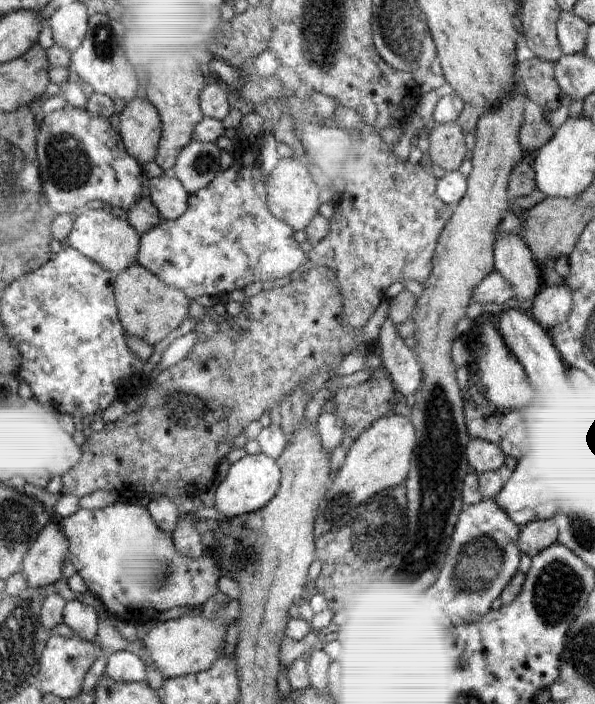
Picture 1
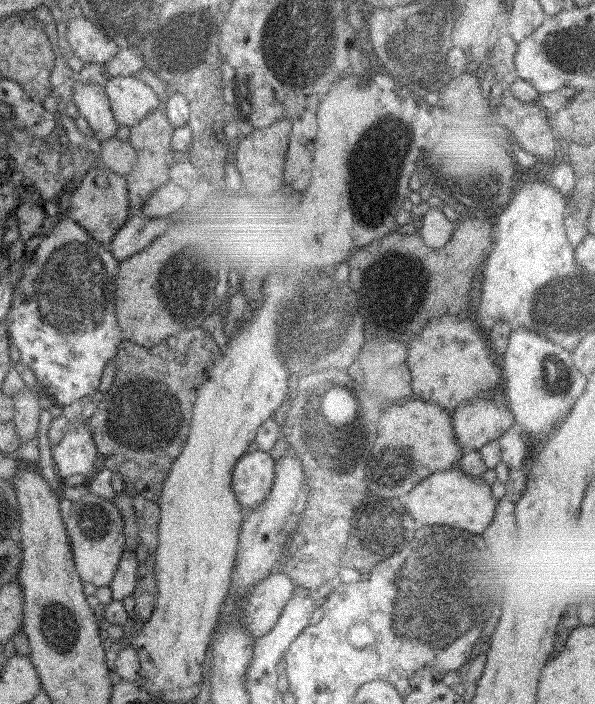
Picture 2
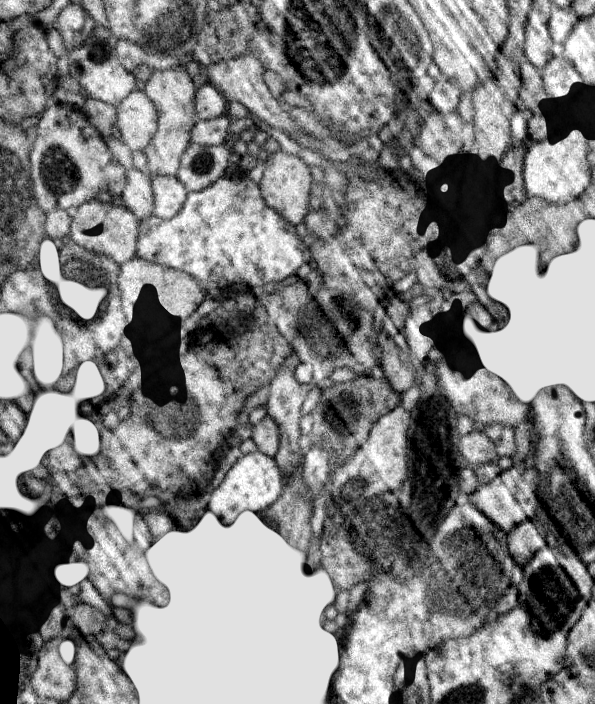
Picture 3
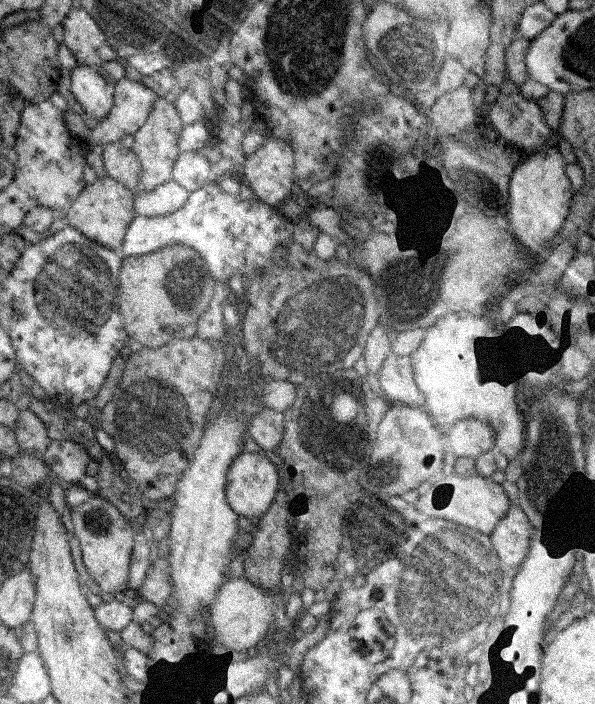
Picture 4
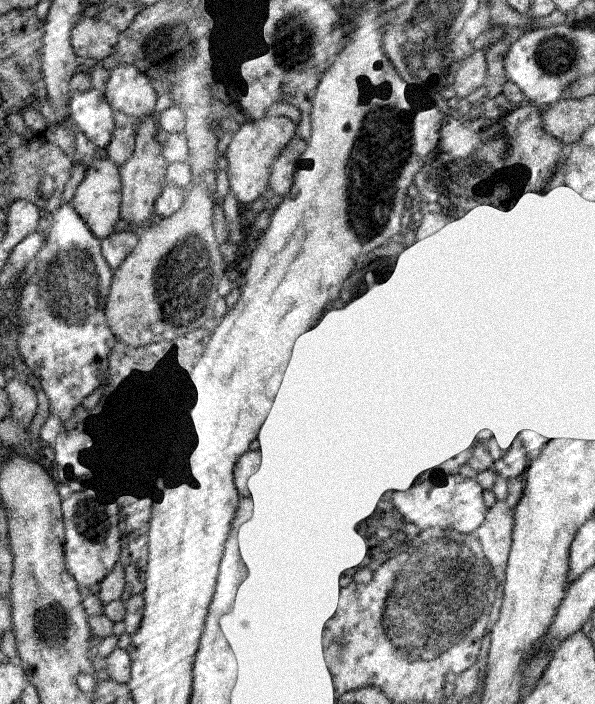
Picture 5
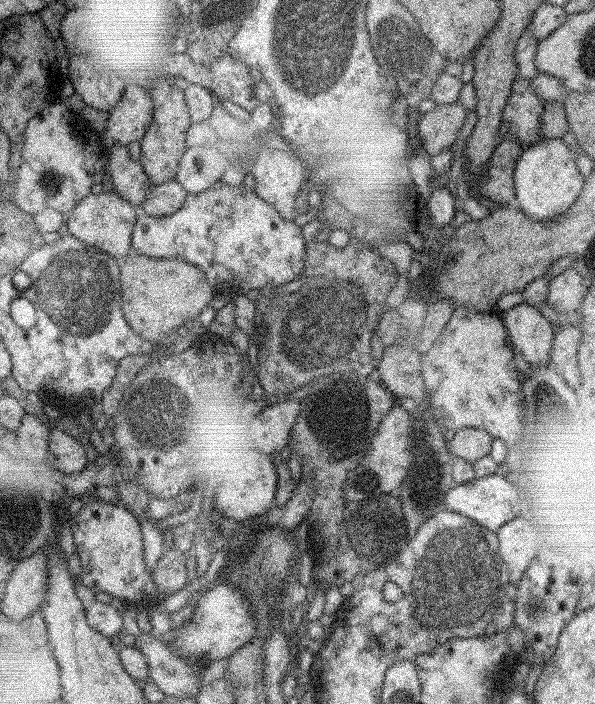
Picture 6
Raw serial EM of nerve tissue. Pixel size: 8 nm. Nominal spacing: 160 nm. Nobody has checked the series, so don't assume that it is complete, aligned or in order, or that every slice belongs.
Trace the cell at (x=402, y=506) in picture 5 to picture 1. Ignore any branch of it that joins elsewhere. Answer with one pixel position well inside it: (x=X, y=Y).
(x=534, y=492)

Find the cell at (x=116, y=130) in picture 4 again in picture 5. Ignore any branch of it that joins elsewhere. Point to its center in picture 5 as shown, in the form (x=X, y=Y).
(x=129, y=90)

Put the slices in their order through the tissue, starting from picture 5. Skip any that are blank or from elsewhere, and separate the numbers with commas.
5, 2, 4, 6, 3, 1

